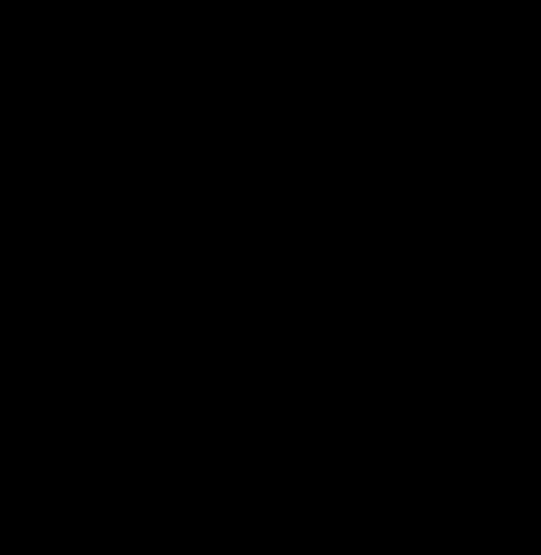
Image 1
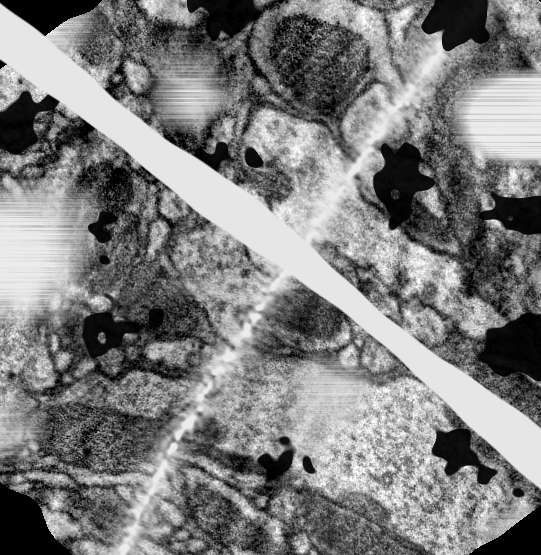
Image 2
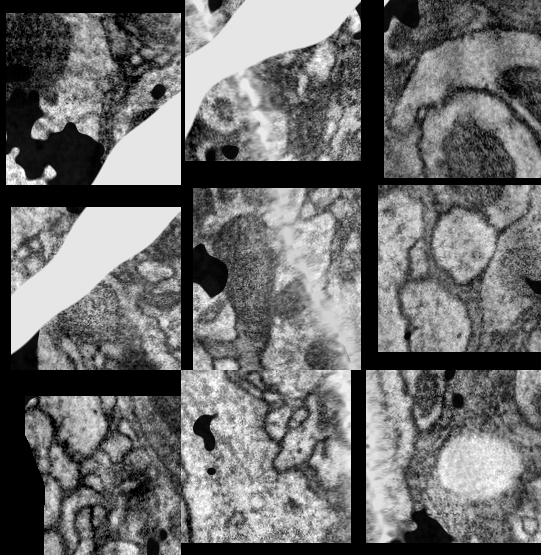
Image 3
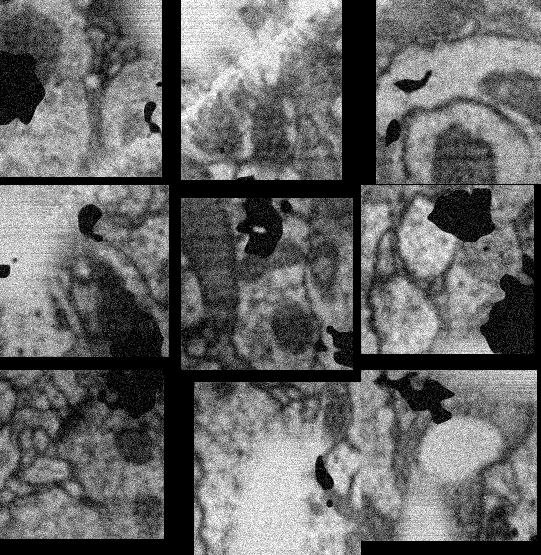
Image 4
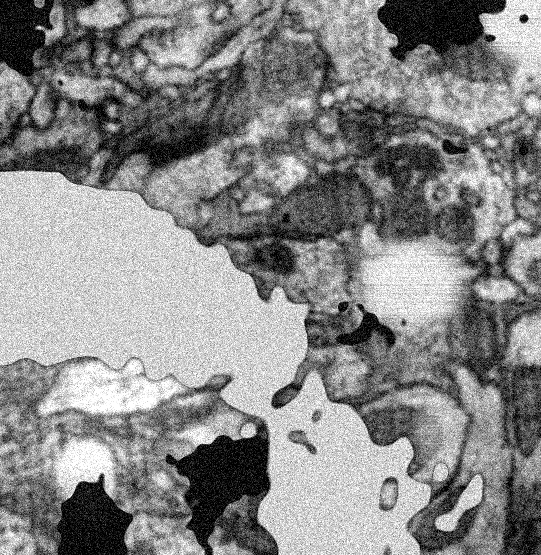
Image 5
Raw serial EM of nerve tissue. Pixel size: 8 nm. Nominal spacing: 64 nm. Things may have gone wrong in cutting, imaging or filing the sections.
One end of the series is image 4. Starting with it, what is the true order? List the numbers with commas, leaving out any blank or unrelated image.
4, 3, 5, 2

